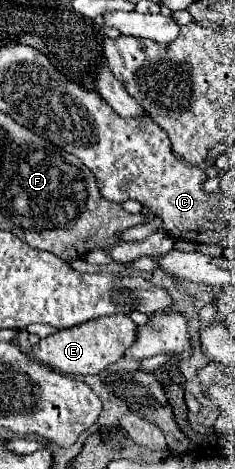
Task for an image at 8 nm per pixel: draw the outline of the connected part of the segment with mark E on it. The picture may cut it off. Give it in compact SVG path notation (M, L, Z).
M129 315L97 317L87 323L63 329L51 337L41 339L33 347L33 353L41 363L45 363L61 373L97 375L125 355L125 349L129 349L135 343L135 333L137 333L137 325L131 321Z

